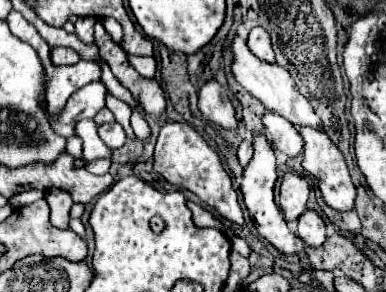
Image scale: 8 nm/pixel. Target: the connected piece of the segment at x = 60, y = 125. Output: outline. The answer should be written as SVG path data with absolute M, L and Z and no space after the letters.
M91 82L79 88L65 104L57 118L51 118L49 124L59 136L71 136L73 126L83 118L93 118L101 108L105 108L105 86Z

